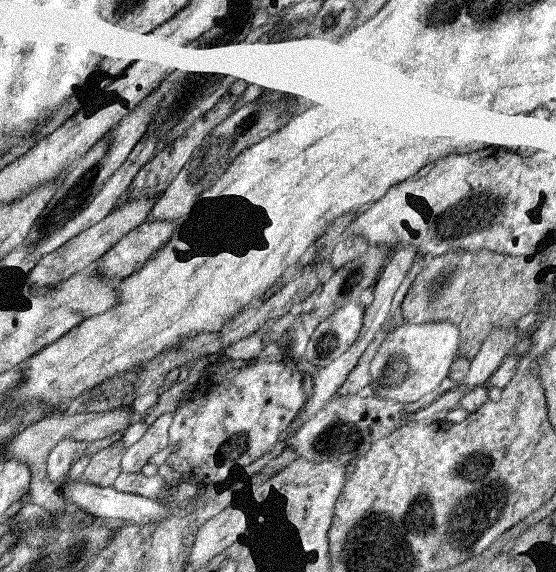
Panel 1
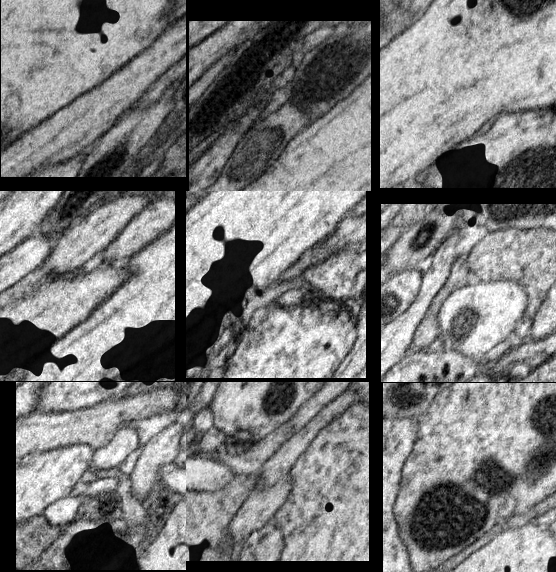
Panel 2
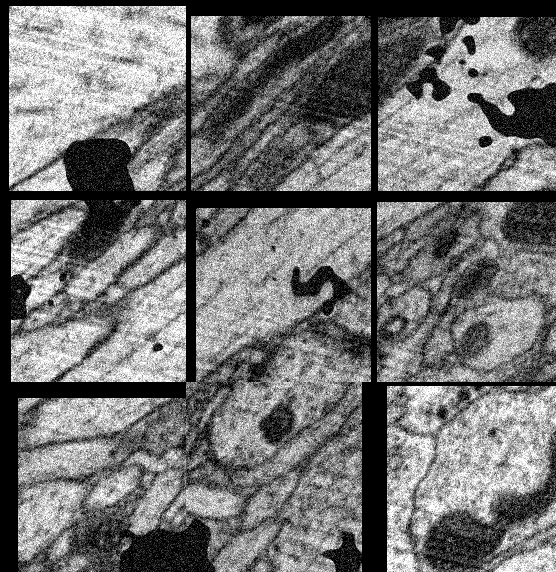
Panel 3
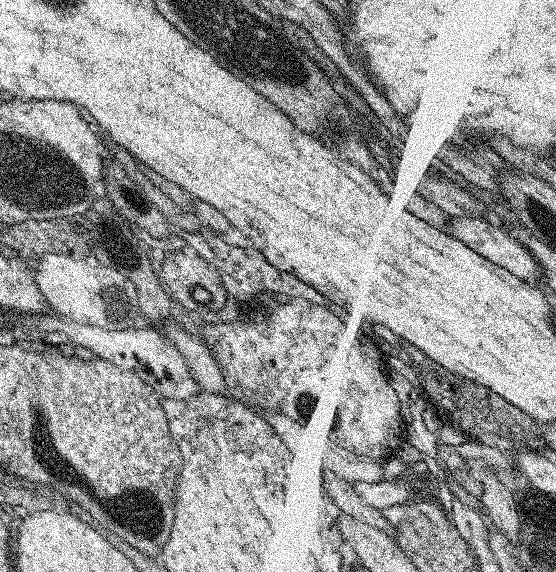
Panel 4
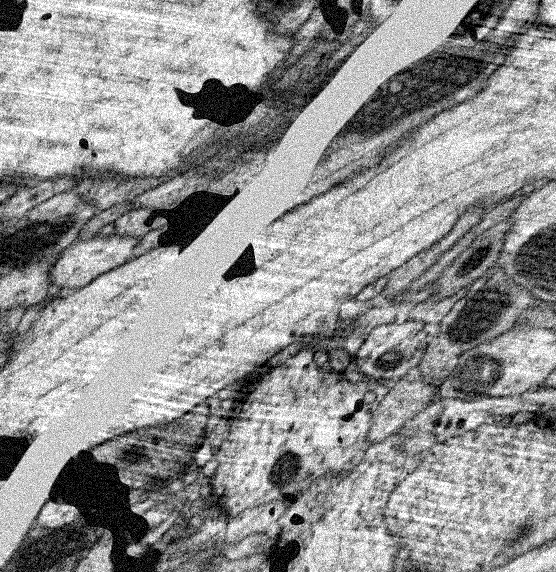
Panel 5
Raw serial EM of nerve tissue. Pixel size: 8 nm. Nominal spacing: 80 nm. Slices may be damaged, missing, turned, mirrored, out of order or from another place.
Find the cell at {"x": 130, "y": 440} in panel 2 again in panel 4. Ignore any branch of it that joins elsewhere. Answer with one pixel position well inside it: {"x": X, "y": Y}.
{"x": 541, "y": 474}

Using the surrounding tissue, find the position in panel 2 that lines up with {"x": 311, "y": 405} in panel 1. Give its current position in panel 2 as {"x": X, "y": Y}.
{"x": 358, "y": 352}

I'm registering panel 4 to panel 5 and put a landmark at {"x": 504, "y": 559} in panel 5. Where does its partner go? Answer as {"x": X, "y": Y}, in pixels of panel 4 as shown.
{"x": 60, "y": 482}

